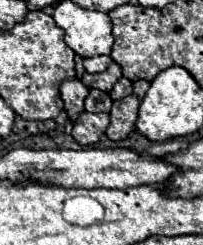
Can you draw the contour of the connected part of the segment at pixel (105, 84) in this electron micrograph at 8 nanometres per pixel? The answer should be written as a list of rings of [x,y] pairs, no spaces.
[[[114,62],[108,66],[108,70],[100,72],[100,74],[84,74],[82,76],[82,82],[88,86],[88,88],[100,88],[104,92],[110,92],[112,86],[122,78],[122,68]]]

